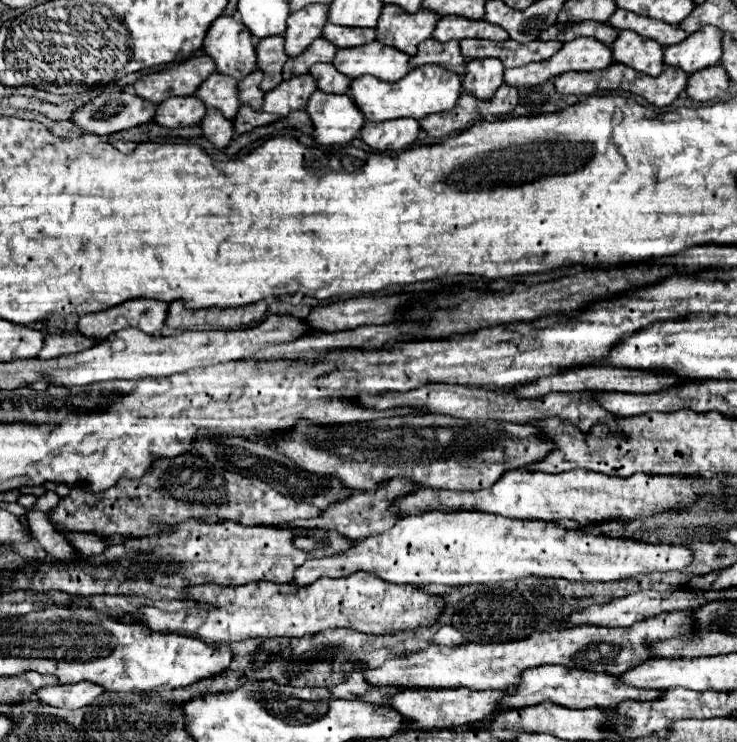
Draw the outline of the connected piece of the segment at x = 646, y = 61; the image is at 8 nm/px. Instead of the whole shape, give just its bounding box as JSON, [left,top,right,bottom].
[612,31,664,77]

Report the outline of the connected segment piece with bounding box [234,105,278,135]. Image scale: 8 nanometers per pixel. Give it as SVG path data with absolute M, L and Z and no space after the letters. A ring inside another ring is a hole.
M242 105L234 117L234 131L236 135L242 135L242 133L250 133L252 129L256 127L262 127L262 125L270 125L278 121L276 115L272 113L264 113L264 111L254 111L250 109L248 105Z

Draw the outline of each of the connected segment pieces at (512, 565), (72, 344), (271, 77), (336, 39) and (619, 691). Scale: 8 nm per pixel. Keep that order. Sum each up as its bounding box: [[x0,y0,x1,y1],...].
[[294,511,692,587],[38,335,96,359],[256,37,288,91],[322,23,376,47],[502,665,662,709]]

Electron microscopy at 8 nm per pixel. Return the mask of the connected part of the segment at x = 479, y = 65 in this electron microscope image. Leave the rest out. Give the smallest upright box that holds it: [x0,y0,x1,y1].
[462,59,504,101]

